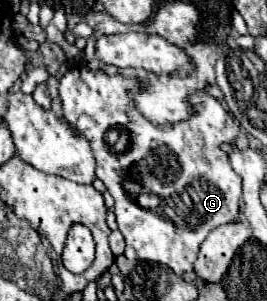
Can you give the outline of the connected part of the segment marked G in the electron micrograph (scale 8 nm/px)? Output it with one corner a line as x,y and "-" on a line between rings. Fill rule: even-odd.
76,66
76,68
68,70
68,72
62,76
62,80
60,80
62,110
64,110
64,118
66,118
70,124
74,124
74,126
80,130
80,134
84,134
84,136
88,138
88,142
90,142
90,146
92,146
92,152
94,152
94,156
96,156
96,176
106,184
106,190
112,194
112,198
114,198
114,202
116,202
114,214
116,214
118,230
120,230
122,236
126,238
124,256
130,258
130,260
146,260
146,262
164,264
164,266
172,268
176,274
184,274
184,272
192,270
194,260
196,260
198,250
200,250
200,244
206,240
206,236
208,236
214,228
218,228
220,224
228,224
228,222
232,222
232,220
238,216
238,204
240,204
240,196
242,196
242,180
240,180
240,176
232,170
232,166
228,164
228,156
226,156
226,152
222,150
222,146
230,144
230,142
236,138
236,134
240,132
240,128
238,128
238,122
234,120
234,116
232,116
228,110
224,110
222,104
220,104
216,98
208,96
206,92
194,92
194,94
190,94
190,104
194,106
194,114
192,114
186,122
180,122
180,124
174,124
174,126
168,126
168,128
160,128
160,126
156,126
156,124
152,124
150,120
144,120
144,116
140,116
140,112
138,112
138,108
136,108
136,102
134,102
136,92
140,92
140,88
144,88
144,80
140,80
138,76
132,76
132,78
122,76
122,74
112,74
112,76
110,76
110,74
104,74
104,72
100,72
100,70
90,70
90,68
86,68
86,66
-
142,194
158,196
158,206
154,206
154,208
144,208
144,206
140,206
138,198
140,198

